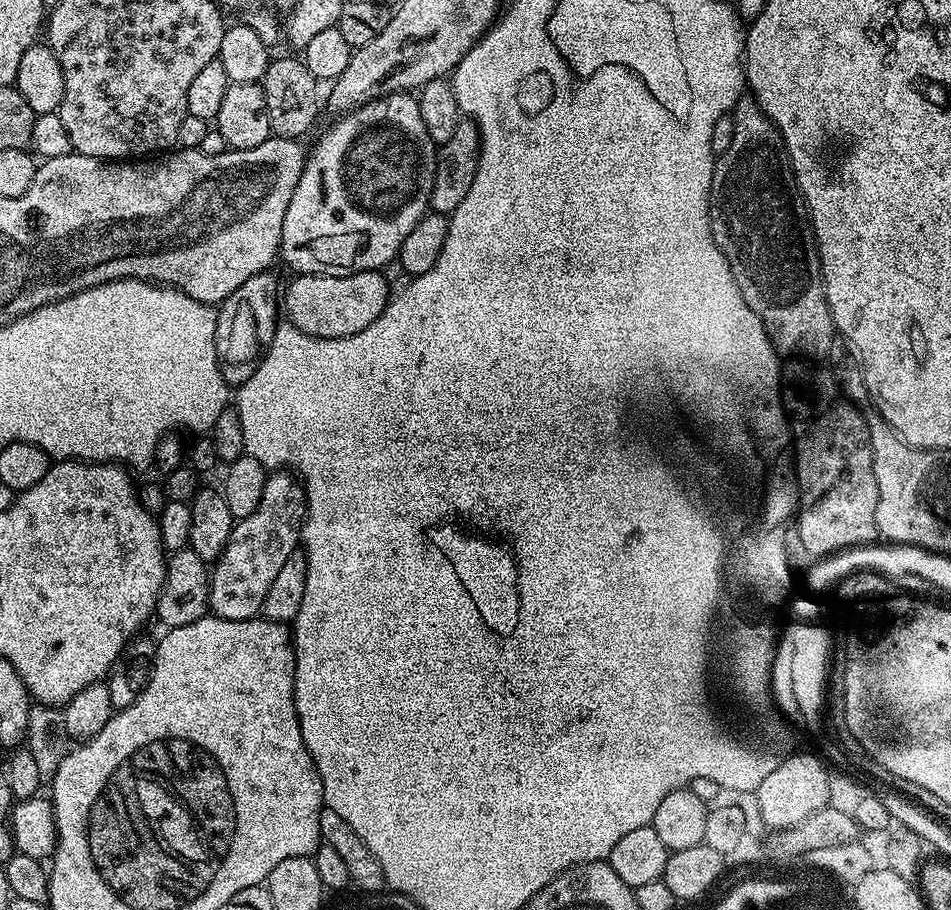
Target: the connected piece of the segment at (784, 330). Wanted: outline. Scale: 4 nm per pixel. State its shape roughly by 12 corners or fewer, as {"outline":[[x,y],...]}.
{"outline":[[751,95],[710,230],[781,357],[834,335],[808,207]]}

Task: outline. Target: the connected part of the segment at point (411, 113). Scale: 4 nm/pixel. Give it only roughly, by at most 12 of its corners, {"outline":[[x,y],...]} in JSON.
{"outline":[[419,99],[343,113],[282,218],[293,273],[387,269],[428,215]]}

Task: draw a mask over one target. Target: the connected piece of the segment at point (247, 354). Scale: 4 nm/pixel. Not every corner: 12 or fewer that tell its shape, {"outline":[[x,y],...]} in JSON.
{"outline":[[242,282],[216,313],[216,357],[244,384],[272,345],[282,284]]}

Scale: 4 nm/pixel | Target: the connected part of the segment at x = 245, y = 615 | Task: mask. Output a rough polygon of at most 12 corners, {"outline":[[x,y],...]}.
{"outline":[[273,471],[211,565],[211,615],[261,615],[301,543],[303,483]]}

